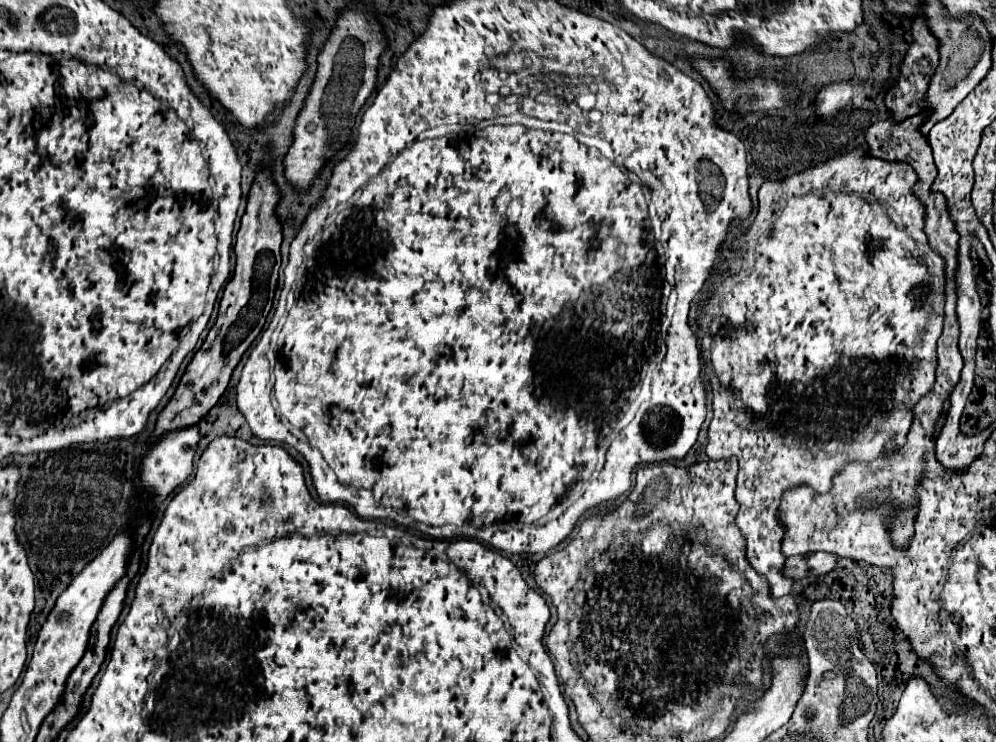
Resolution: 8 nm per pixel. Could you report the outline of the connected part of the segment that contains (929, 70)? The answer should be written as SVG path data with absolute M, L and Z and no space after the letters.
M917 17L911 23L911 35L913 35L913 43L905 53L903 63L899 65L899 79L895 83L895 87L891 87L885 95L885 107L887 111L893 115L893 121L903 121L905 117L917 115L919 113L919 99L925 95L927 91L927 83L939 63L939 53L937 53L937 39L927 31L923 17Z

